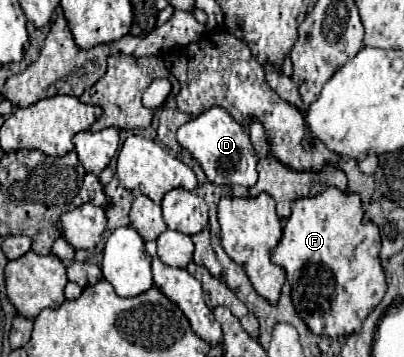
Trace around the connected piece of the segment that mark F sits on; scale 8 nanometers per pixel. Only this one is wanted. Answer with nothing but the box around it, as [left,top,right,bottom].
[273,188,387,338]

